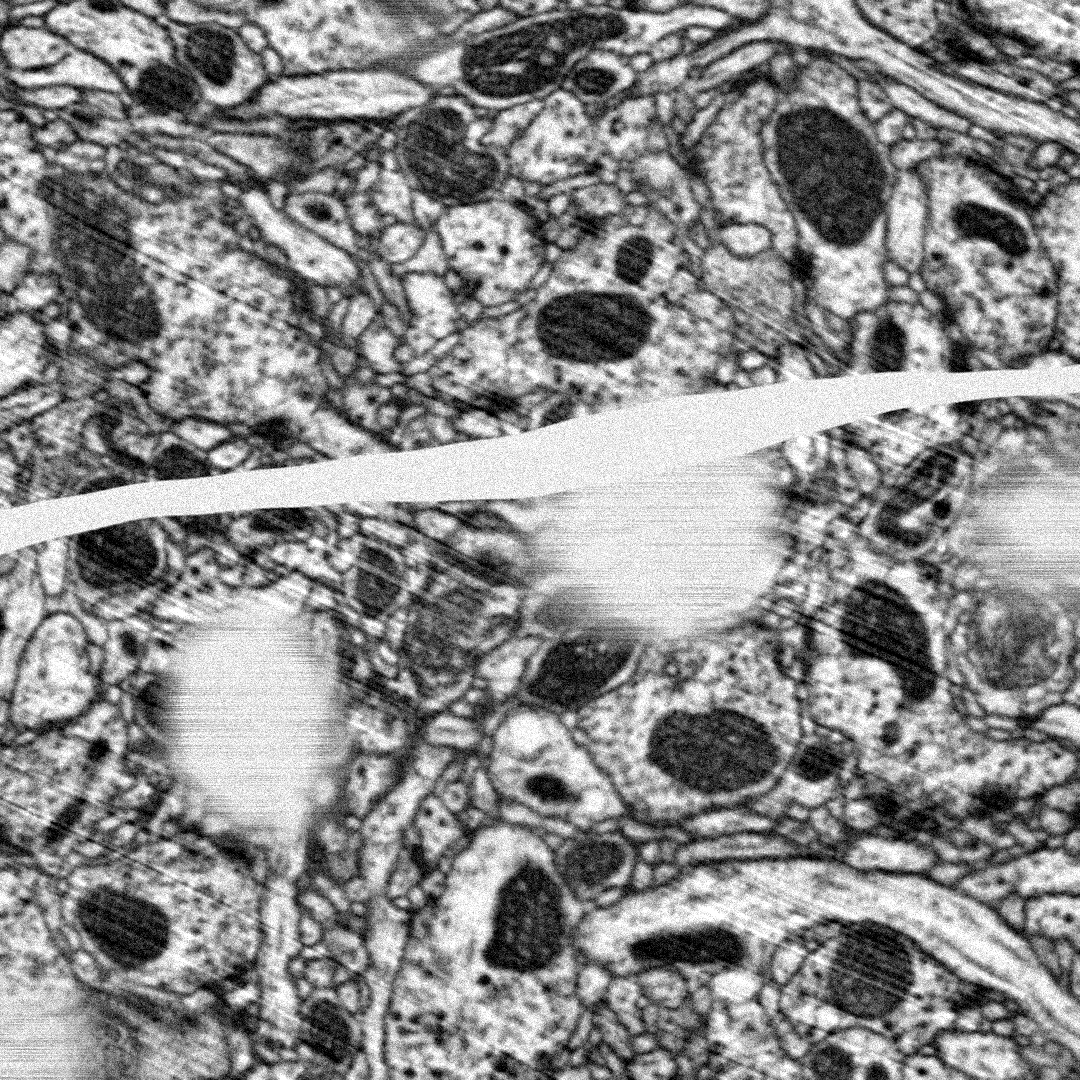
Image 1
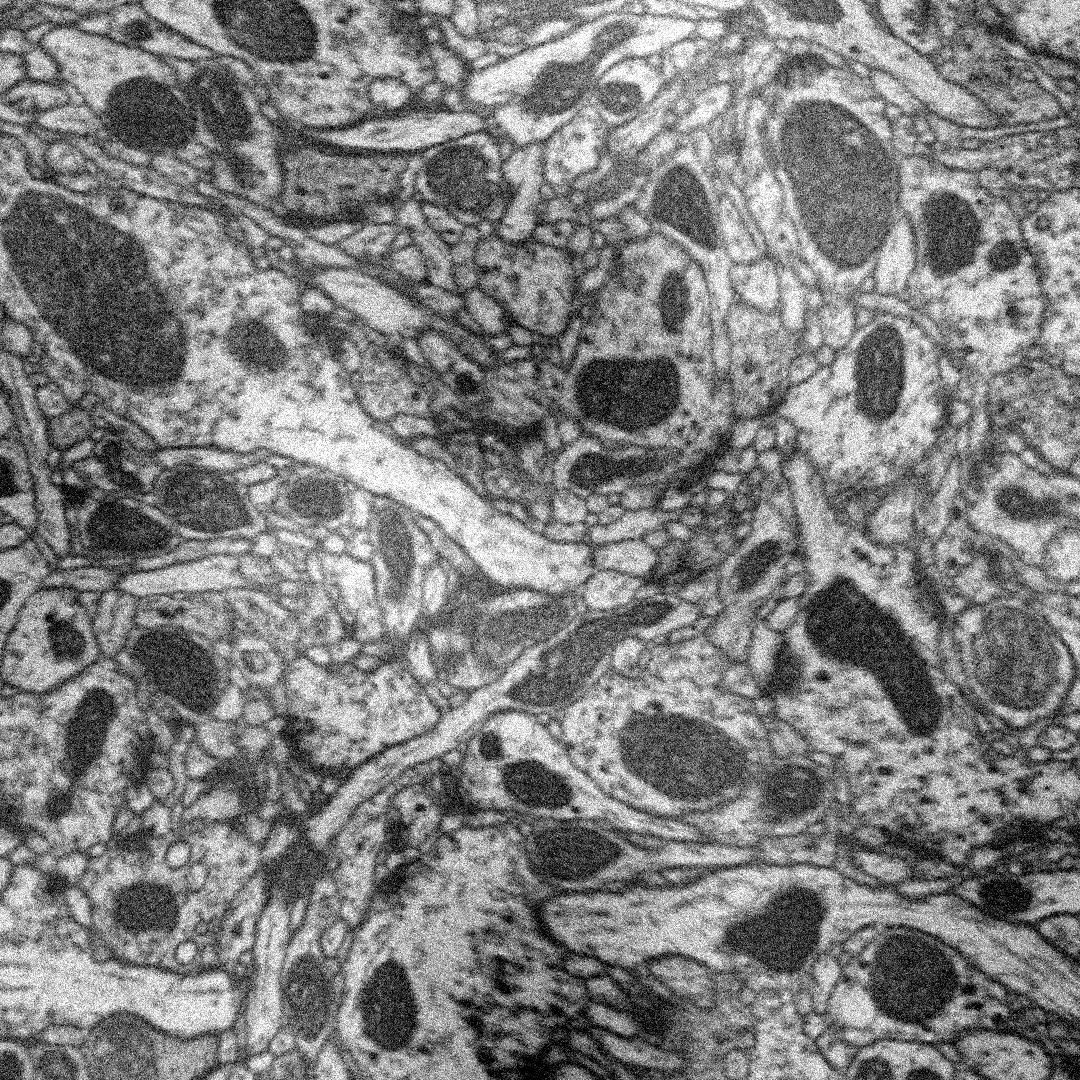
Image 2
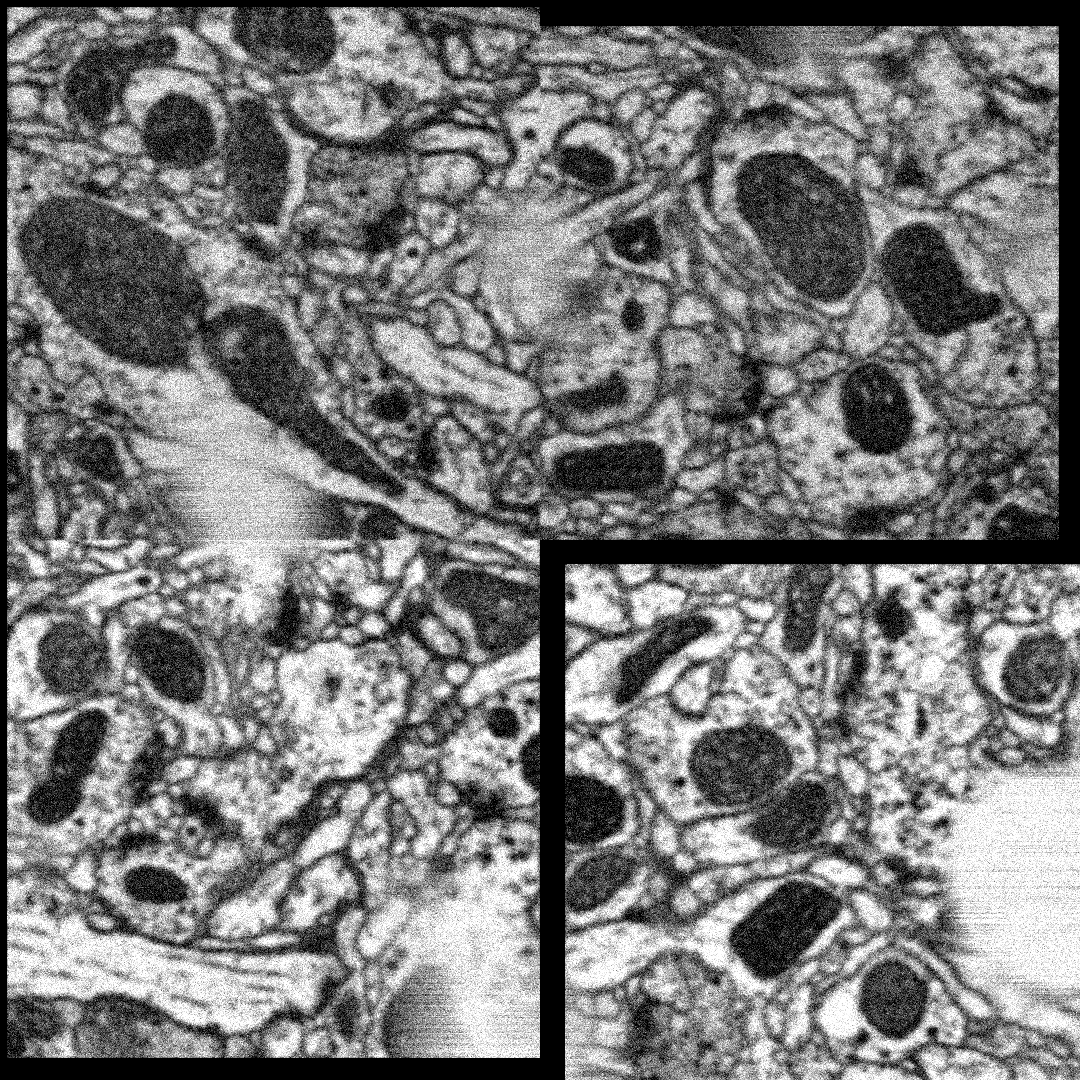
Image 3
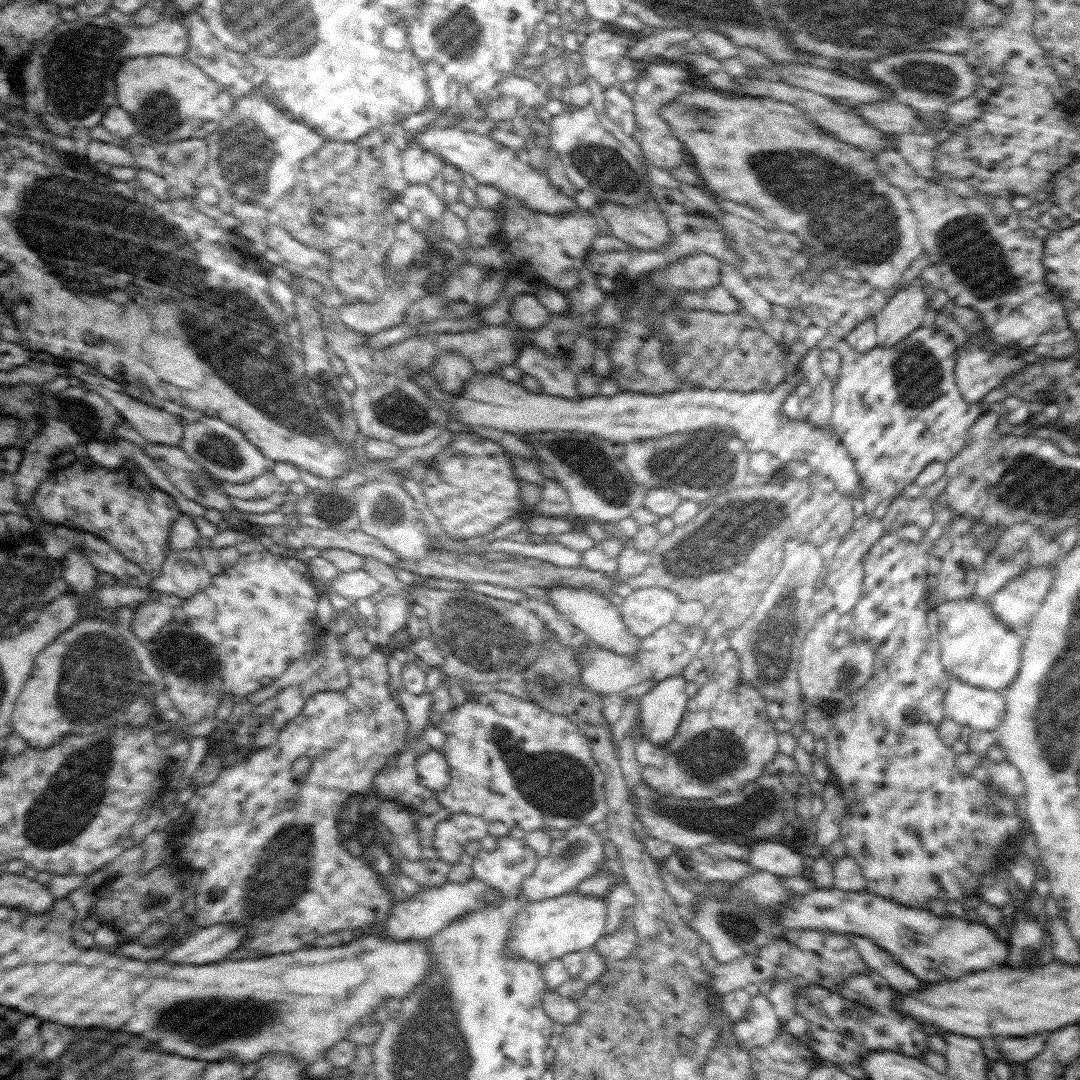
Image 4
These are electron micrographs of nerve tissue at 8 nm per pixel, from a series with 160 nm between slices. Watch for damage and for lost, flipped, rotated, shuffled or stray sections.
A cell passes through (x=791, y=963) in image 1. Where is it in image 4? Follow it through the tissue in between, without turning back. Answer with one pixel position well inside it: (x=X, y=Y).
(x=761, y=1025)

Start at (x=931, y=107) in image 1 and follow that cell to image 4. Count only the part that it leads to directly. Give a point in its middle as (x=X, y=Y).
(x=816, y=79)

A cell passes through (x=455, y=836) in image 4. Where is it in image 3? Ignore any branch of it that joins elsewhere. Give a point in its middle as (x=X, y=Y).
(x=412, y=788)

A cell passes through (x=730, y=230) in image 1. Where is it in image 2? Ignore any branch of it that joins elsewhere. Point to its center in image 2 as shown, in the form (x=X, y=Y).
(x=763, y=285)

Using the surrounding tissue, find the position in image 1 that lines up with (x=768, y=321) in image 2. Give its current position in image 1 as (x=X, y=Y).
(x=750, y=281)

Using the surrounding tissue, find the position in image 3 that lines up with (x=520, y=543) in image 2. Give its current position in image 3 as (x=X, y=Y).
(x=523, y=535)

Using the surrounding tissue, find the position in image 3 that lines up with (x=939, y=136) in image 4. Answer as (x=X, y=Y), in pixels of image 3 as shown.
(x=882, y=148)

